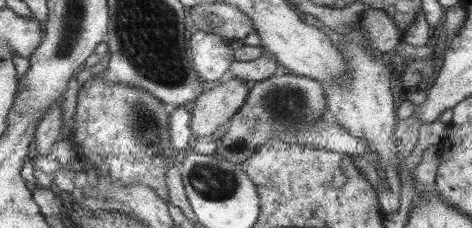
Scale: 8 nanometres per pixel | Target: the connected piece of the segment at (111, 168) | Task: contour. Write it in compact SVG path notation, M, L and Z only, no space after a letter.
M98 76L87 79L76 94L68 139L72 142L75 159L89 163L110 181L119 181L121 185L141 183L168 203L163 175L164 169L173 161L171 155L175 149L171 147L165 103L151 97L145 89L123 83L105 83Z

